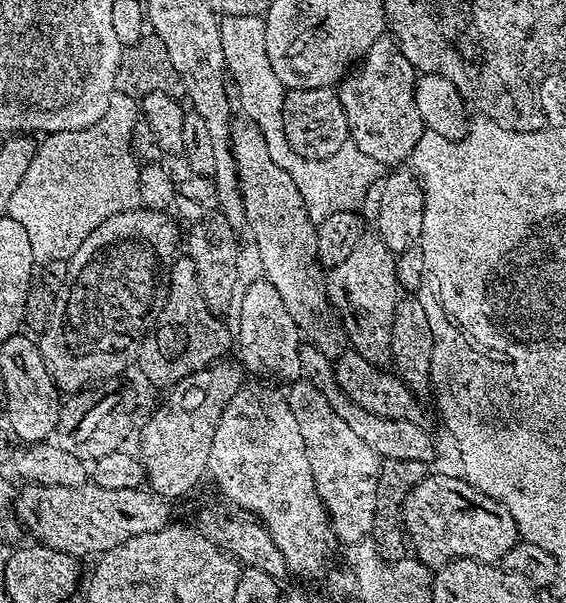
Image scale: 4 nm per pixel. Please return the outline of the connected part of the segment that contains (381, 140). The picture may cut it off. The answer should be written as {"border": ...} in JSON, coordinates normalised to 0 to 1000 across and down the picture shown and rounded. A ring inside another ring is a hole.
{"border":[[[670,65],[657,71],[636,106],[595,149],[618,219],[617,232],[670,275],[716,269],[746,229],[749,209],[731,163],[733,128],[733,116],[717,106],[694,66]]]}

